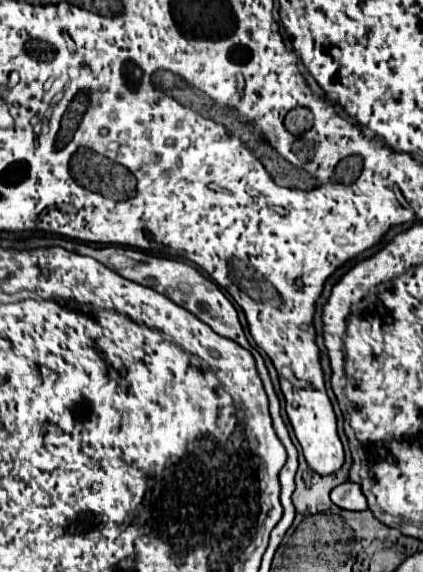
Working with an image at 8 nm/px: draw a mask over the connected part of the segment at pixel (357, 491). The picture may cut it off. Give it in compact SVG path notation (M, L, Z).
M345 481L341 485L337 485L331 491L331 501L341 507L341 509L349 509L349 511L363 511L367 509L367 499L361 491L361 485Z

